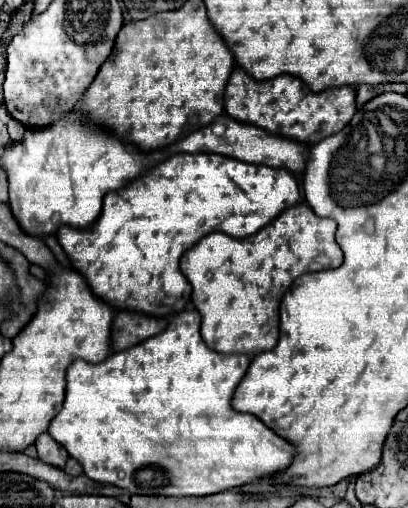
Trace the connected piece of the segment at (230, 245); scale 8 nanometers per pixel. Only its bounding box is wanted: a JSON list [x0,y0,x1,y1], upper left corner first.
[181,202,343,356]

